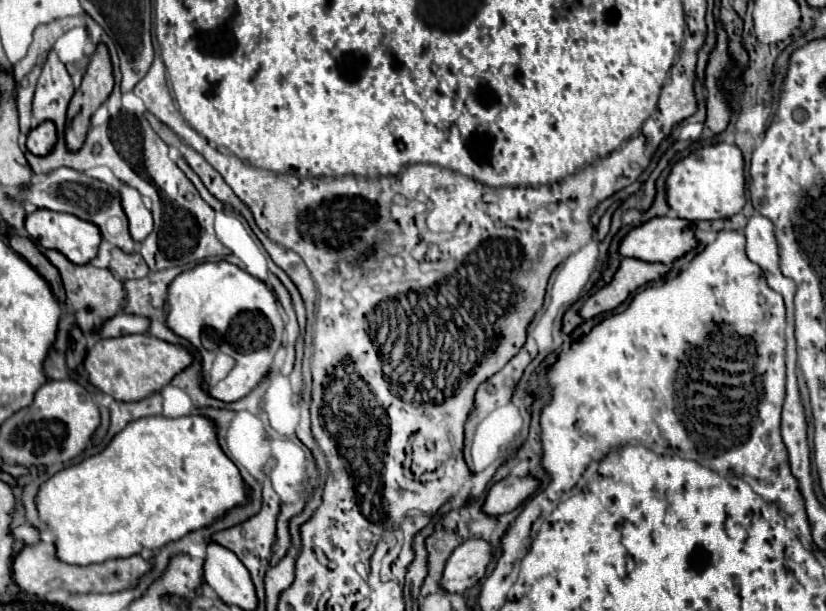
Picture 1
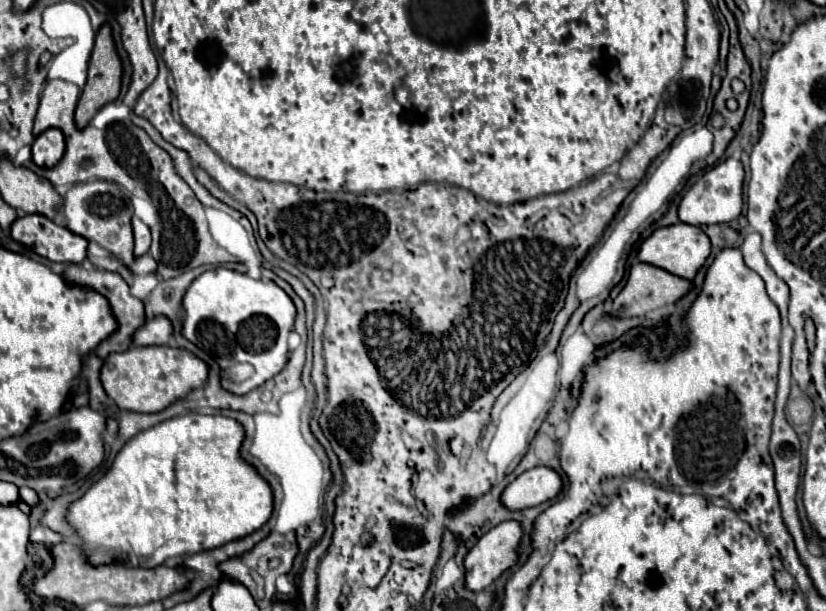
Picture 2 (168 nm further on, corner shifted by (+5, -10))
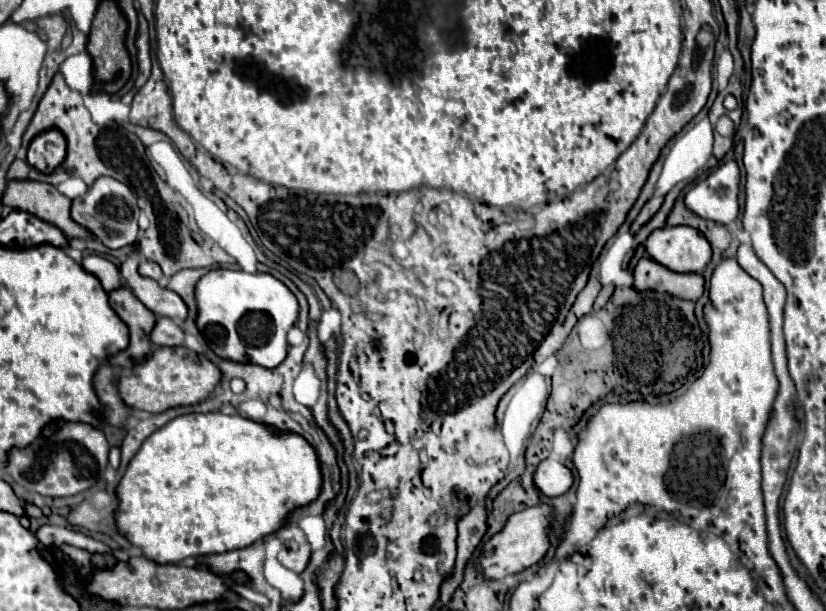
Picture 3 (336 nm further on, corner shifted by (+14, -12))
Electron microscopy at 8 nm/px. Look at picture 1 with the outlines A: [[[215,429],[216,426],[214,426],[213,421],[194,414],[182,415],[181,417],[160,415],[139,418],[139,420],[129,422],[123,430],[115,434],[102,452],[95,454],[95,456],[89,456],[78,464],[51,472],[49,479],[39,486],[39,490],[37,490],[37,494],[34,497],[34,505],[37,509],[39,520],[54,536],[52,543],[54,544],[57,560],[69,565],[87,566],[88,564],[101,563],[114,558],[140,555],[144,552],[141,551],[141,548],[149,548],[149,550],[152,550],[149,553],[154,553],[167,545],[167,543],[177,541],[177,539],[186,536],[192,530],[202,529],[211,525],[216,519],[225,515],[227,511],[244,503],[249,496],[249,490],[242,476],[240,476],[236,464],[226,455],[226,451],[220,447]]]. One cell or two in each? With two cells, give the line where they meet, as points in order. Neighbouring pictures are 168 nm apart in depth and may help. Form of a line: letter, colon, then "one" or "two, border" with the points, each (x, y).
A: one

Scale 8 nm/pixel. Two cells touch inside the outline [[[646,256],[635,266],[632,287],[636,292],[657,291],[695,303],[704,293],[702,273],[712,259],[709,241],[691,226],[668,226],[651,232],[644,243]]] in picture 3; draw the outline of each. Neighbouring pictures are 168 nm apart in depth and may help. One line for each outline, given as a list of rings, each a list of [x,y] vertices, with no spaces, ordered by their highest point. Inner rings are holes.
[[[668,226],[651,232],[644,243],[646,256],[679,274],[702,274],[712,259],[709,241],[691,226]]]
[[[648,256],[641,258],[634,269],[632,287],[636,292],[657,291],[693,303],[704,293],[706,280],[702,274],[672,272]]]

